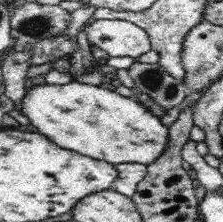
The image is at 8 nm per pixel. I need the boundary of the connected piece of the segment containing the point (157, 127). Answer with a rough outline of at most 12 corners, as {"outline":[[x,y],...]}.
{"outline":[[32,85],[22,114],[57,146],[154,164],[169,131],[135,97]]}

